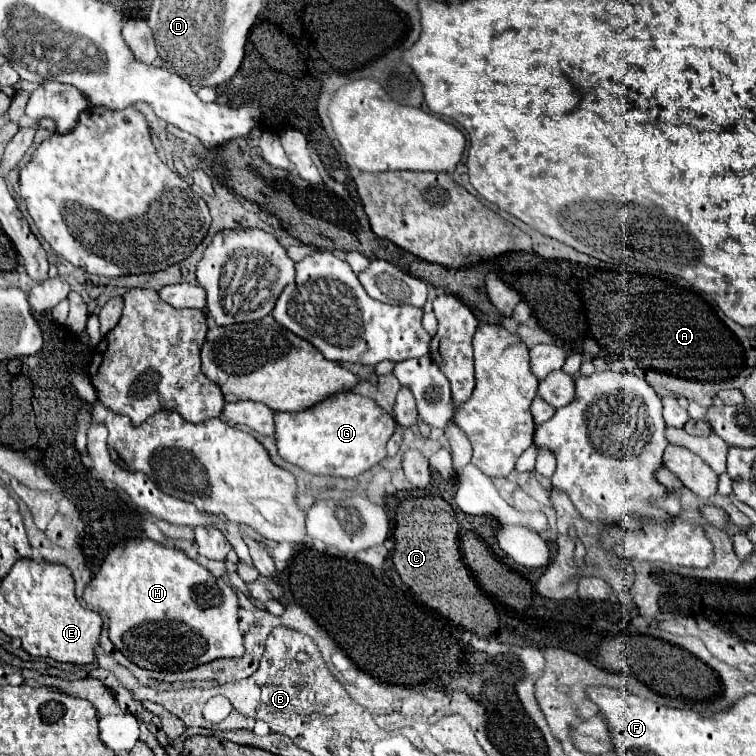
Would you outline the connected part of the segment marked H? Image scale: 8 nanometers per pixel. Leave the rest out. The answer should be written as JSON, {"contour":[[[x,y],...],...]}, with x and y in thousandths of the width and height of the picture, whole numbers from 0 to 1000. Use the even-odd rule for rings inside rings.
{"contour":[[[171,712],[155,722],[147,725],[147,730],[142,733],[142,738],[136,741],[131,757],[123,762],[123,767],[112,775],[112,783],[110,783],[110,794],[115,799],[120,799],[126,807],[131,810],[139,810],[142,815],[142,823],[144,823],[144,844],[147,849],[152,852],[155,860],[160,860],[173,876],[179,876],[181,881],[187,884],[194,884],[194,886],[210,886],[210,889],[245,889],[245,886],[253,886],[263,878],[271,878],[271,876],[279,876],[279,873],[287,873],[287,870],[308,870],[308,868],[319,868],[321,865],[321,839],[316,833],[316,817],[313,817],[313,804],[316,804],[316,796],[313,796],[313,788],[311,783],[306,780],[306,775],[300,775],[292,765],[284,765],[274,751],[269,751],[266,746],[261,746],[258,741],[253,741],[245,730],[239,728],[231,728],[231,725],[224,725],[224,722],[216,722],[216,720],[208,720],[197,712]]]}

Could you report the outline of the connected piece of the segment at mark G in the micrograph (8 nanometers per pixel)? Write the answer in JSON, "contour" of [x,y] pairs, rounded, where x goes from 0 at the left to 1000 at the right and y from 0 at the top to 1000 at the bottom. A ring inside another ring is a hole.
{"contour":[[[470,519],[430,529],[409,545],[369,545],[364,550],[364,577],[369,603],[411,627],[470,632],[509,606],[509,587],[522,571],[522,553],[491,526]]]}

